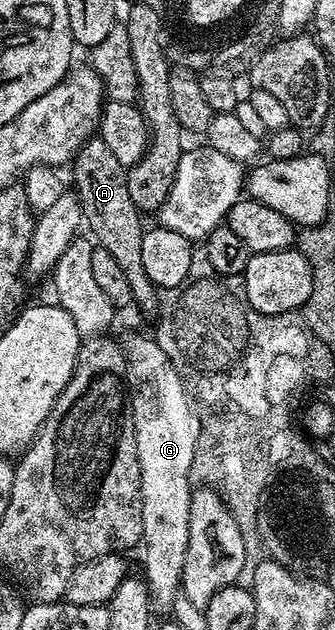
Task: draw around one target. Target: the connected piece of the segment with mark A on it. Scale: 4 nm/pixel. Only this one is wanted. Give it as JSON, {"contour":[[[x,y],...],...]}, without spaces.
{"contour":[[[101,136],[89,137],[78,149],[72,158],[74,165],[74,186],[72,192],[78,197],[82,208],[82,219],[85,228],[90,228],[89,236],[104,250],[116,259],[120,271],[128,275],[128,283],[135,306],[148,305],[148,297],[140,293],[142,289],[155,289],[156,287],[144,275],[144,263],[140,256],[140,243],[144,232],[143,218],[132,203],[132,195],[128,195],[127,166],[122,165],[112,151],[105,145]]]}

